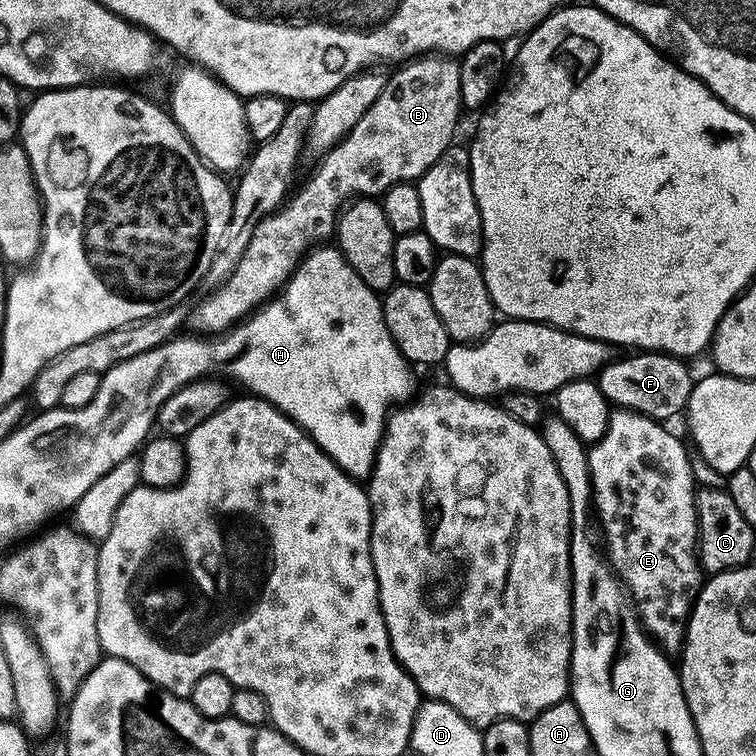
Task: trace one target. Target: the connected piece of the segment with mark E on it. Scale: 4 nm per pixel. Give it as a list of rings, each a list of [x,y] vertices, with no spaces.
[[[627,410],[613,411],[612,421],[606,435],[600,439],[599,444],[589,451],[590,474],[592,475],[592,503],[594,505],[594,516],[602,529],[602,540],[606,545],[606,559],[612,565],[620,581],[628,589],[633,601],[638,605],[640,619],[644,621],[644,629],[648,635],[664,649],[669,657],[676,658],[684,651],[684,638],[688,635],[688,619],[691,617],[692,609],[696,606],[701,588],[706,583],[706,573],[700,567],[700,523],[698,522],[698,510],[696,509],[696,498],[698,485],[696,474],[692,470],[693,457],[688,456],[684,444],[671,432],[671,427],[665,426],[659,420],[651,420],[649,416],[643,416],[637,412]]]

